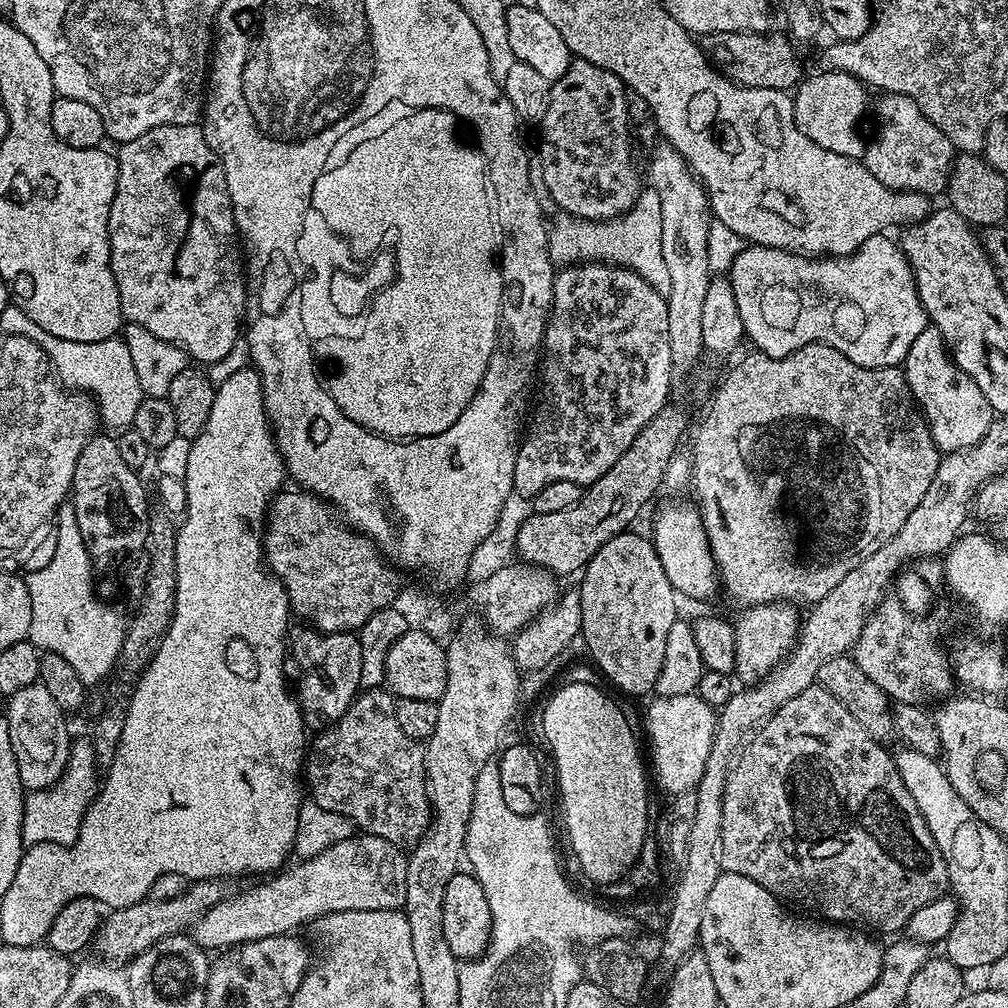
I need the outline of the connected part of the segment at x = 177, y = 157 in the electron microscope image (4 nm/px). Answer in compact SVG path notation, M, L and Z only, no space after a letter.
M199 123L194 124L163 124L154 130L146 130L133 140L125 140L119 145L120 152L116 156L118 166L118 186L114 194L114 202L110 206L108 219L108 241L110 242L110 262L112 273L118 282L118 298L120 299L121 317L129 324L137 324L150 334L162 338L171 344L180 345L183 352L197 365L209 366L224 360L232 352L236 339L242 336L242 321L246 316L246 305L250 299L249 289L244 288L246 281L246 260L242 255L242 241L236 230L236 219L230 202L230 194L226 186L226 174L216 151L209 146L204 137L204 129Z

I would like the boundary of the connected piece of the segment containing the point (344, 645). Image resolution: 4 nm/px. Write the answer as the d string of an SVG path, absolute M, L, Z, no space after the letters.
M309 631L309 636L293 635L290 652L296 655L296 664L304 677L300 680L298 699L304 723L309 729L323 730L336 723L352 705L361 691L362 650L359 635L350 632Z

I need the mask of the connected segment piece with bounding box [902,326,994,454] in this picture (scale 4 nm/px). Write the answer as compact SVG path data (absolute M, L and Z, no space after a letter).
M926 327L918 338L914 338L914 346L910 346L910 354L906 354L902 371L941 453L961 452L964 448L974 446L982 434L986 434L994 419L992 408L982 390L978 390L971 378L952 361L937 328Z

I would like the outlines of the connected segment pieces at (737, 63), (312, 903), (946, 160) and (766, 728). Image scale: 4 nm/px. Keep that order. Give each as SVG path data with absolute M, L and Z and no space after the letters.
M776 30L769 31L767 34L763 32L715 32L709 36L703 37L702 47L704 55L712 61L717 72L723 72L725 76L730 80L736 81L737 84L746 86L747 88L769 88L770 90L778 90L779 92L788 92L789 90L795 89L799 85L802 79L802 73L800 73L800 64L796 61L796 49L797 45L793 43L787 35L779 36Z
M367 834L345 835L336 838L329 843L326 850L311 853L301 864L293 868L287 867L279 871L265 884L257 888L248 888L237 896L225 895L210 910L206 910L191 925L190 935L196 941L196 945L205 950L227 950L242 944L249 944L258 938L270 938L271 936L283 936L300 930L303 924L311 925L320 917L331 912L345 912L346 910L390 910L391 908L403 909L406 898L406 870L408 869L408 857L405 849L398 844L386 842L386 838L369 836Z
M885 92L879 97L880 105L876 108L876 140L869 139L864 149L862 162L882 182L882 186L892 188L896 192L923 192L925 196L935 197L935 192L943 193L948 186L948 175L952 173L954 149L950 138L922 114L918 102L906 98L902 94Z
M813 686L790 698L786 706L782 706L769 720L755 729L754 735L743 745L728 772L722 798L722 830L718 849L721 869L750 878L785 905L807 910L825 921L843 922L845 925L859 926L873 933L903 933L914 910L922 910L926 902L934 902L949 891L948 871L942 858L942 850L938 850L938 842L934 842L934 834L930 834L930 826L926 826L926 818L922 818L914 798L910 798L910 790L906 790L906 782L902 782L898 774L893 753L888 753L884 748L887 747L881 741L875 740L866 730L866 726L862 726L862 722L858 722L858 718L854 718L854 714L850 714L850 710L846 710L846 706L842 706L842 702L838 702L838 698L830 694L830 690Z

